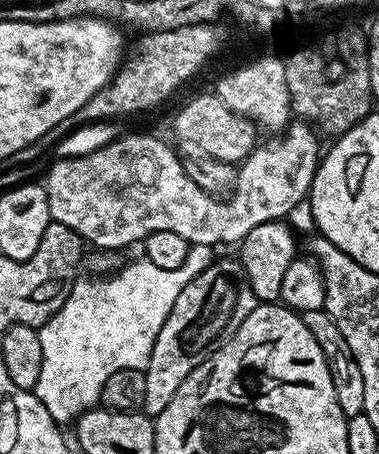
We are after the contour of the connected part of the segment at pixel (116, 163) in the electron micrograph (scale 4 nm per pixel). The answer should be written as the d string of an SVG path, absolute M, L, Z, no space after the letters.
M295 121L286 128L285 133L280 134L272 143L256 146L255 150L238 164L237 174L235 177L235 187L225 201L220 201L216 196L208 192L202 191L189 176L186 175L185 169L181 162L180 156L175 156L165 144L159 139L154 139L151 135L123 135L120 139L115 139L112 143L107 143L102 147L96 146L95 157L93 157L93 149L87 149L82 152L82 155L75 155L72 159L59 159L47 171L47 179L45 178L45 186L47 188L47 196L49 197L49 209L51 210L51 218L54 222L61 225L69 225L69 229L73 229L83 238L84 244L90 245L95 249L124 249L130 243L138 244L146 239L149 233L177 233L181 237L187 239L188 244L200 243L201 245L209 245L214 248L218 243L232 243L238 245L242 243L245 233L250 233L251 230L257 229L257 225L261 225L265 221L273 221L274 219L283 221L288 217L287 214L298 205L299 202L308 198L311 190L311 182L315 176L315 168L319 166L321 158L321 147L319 151L320 136L306 122Z

